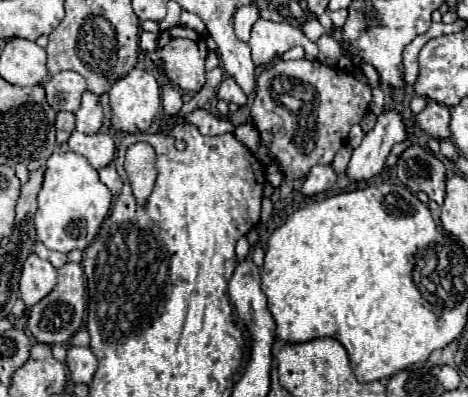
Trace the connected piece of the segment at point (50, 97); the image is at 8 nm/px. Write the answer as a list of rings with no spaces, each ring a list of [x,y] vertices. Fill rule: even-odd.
[[[60,71],[44,83],[46,101],[54,111],[76,111],[86,91],[86,81],[76,71]]]

